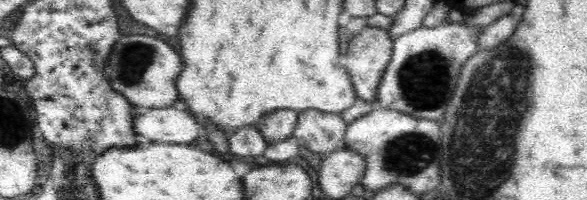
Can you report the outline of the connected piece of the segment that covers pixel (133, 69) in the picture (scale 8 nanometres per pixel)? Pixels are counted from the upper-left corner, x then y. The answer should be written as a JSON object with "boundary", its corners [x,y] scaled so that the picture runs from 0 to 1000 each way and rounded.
{"boundary":[[[208,175],[191,230],[175,370],[191,455],[210,475],[225,545],[293,530],[305,500],[298,395],[310,355],[312,305],[290,225],[252,175]]]}

